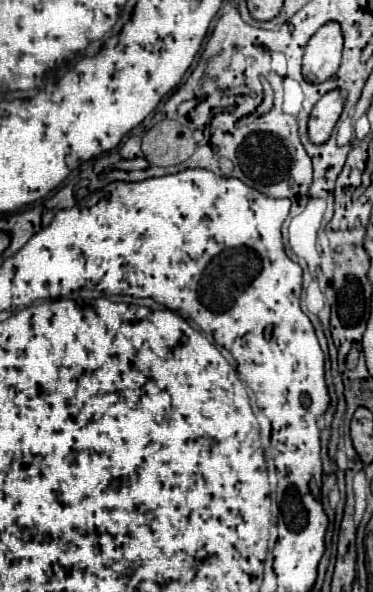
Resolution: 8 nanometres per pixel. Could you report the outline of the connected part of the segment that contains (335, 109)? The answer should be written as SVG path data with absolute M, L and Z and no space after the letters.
M332 90L332 92L324 94L316 102L316 106L310 114L310 120L308 120L310 142L324 144L330 138L340 114L342 114L342 108L344 108L344 102L342 102L338 90Z

